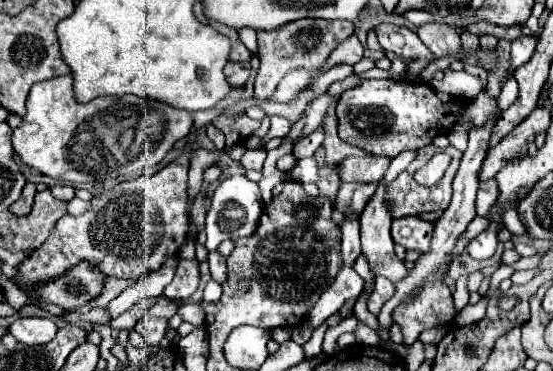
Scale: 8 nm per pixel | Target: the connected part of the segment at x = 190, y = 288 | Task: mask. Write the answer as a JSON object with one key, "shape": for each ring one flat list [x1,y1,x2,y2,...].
{"shape":[[179,259,173,281,165,287,163,295,169,299,185,299,195,293,199,285,199,261,197,259]]}

